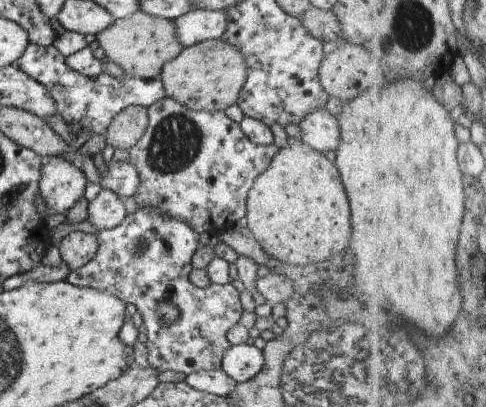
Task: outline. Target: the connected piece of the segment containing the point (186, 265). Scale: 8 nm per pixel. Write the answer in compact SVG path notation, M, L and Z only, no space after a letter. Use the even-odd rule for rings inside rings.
M154 207L136 209L133 214L127 214L124 220L111 229L97 234L98 248L94 258L80 268L70 270L68 280L79 287L93 288L115 294L125 304L134 304L142 316L146 328L144 340L148 348L148 362L158 372L176 370L189 375L201 370L213 371L221 369L221 360L231 345L226 338L228 330L242 316L243 306L240 303L238 290L232 283L210 284L206 288L195 287L189 279L194 269L191 260L199 247L199 234L187 223L169 217ZM169 303L179 310L179 317L168 326L161 326L156 316L159 305Z

